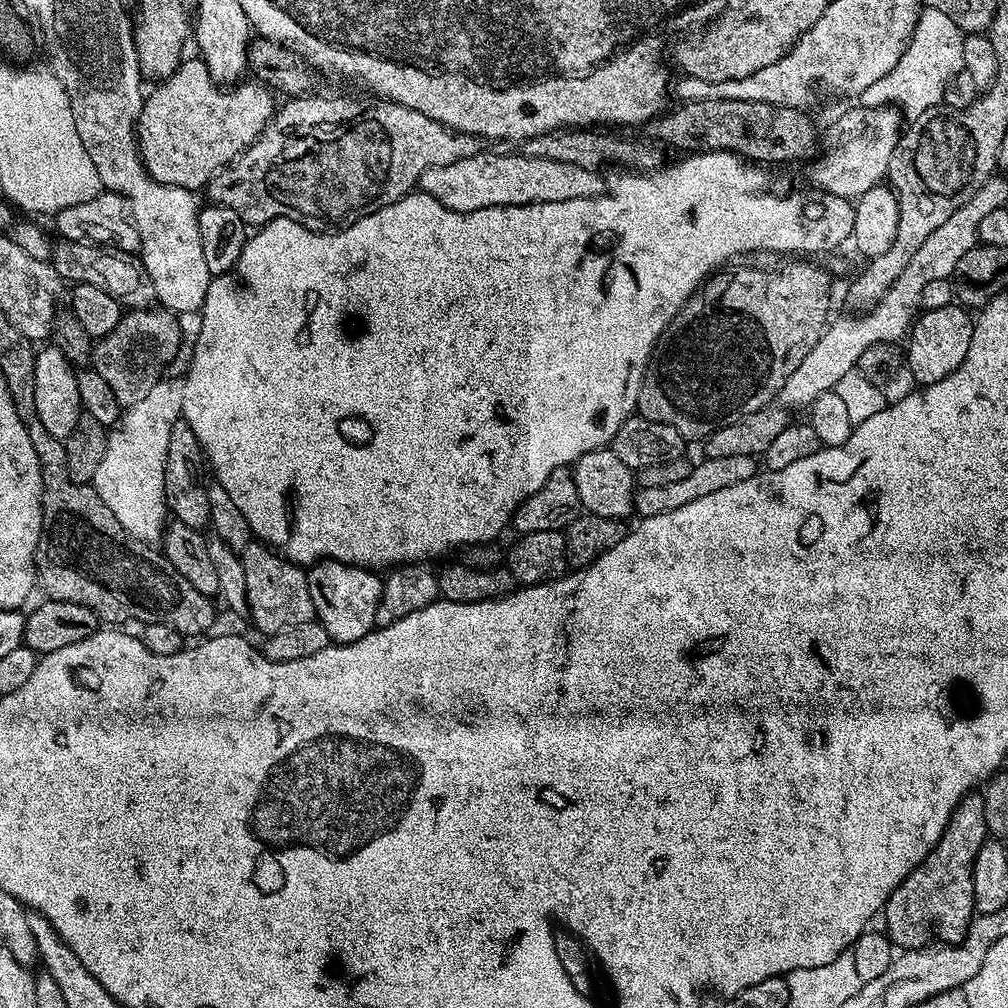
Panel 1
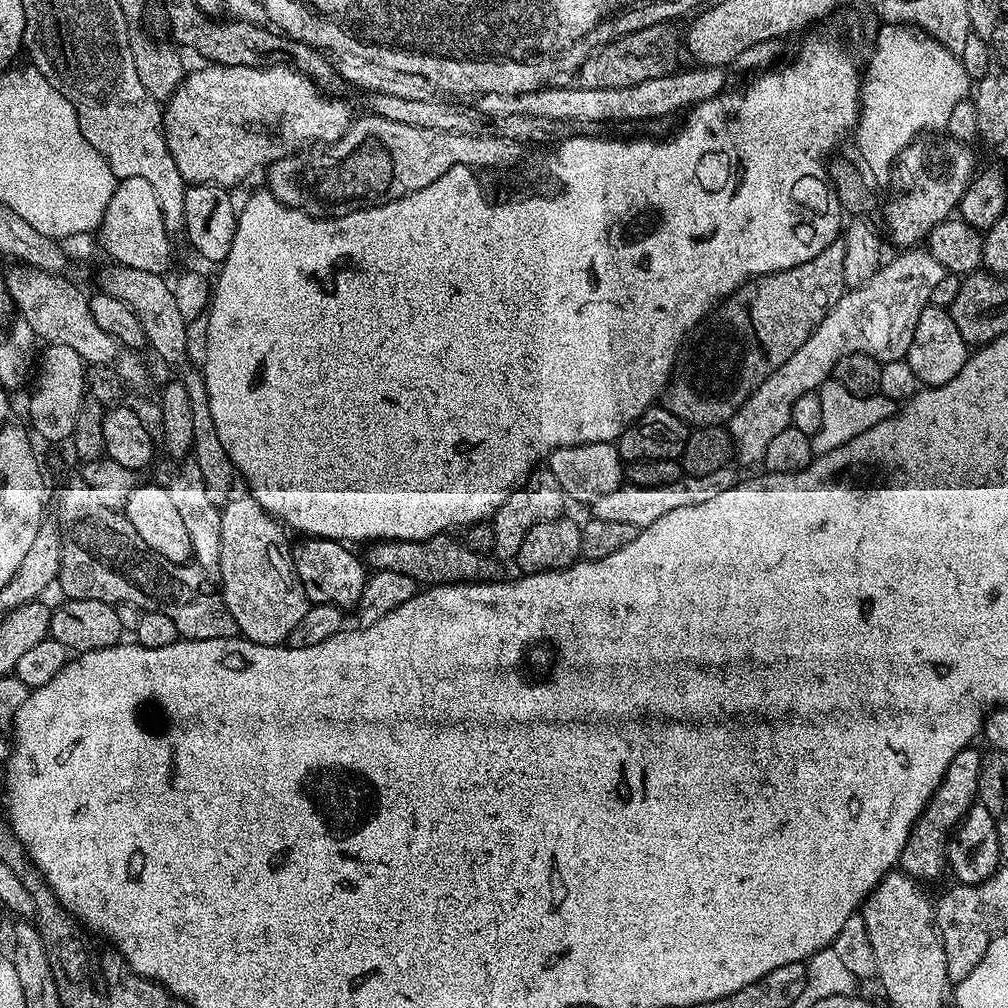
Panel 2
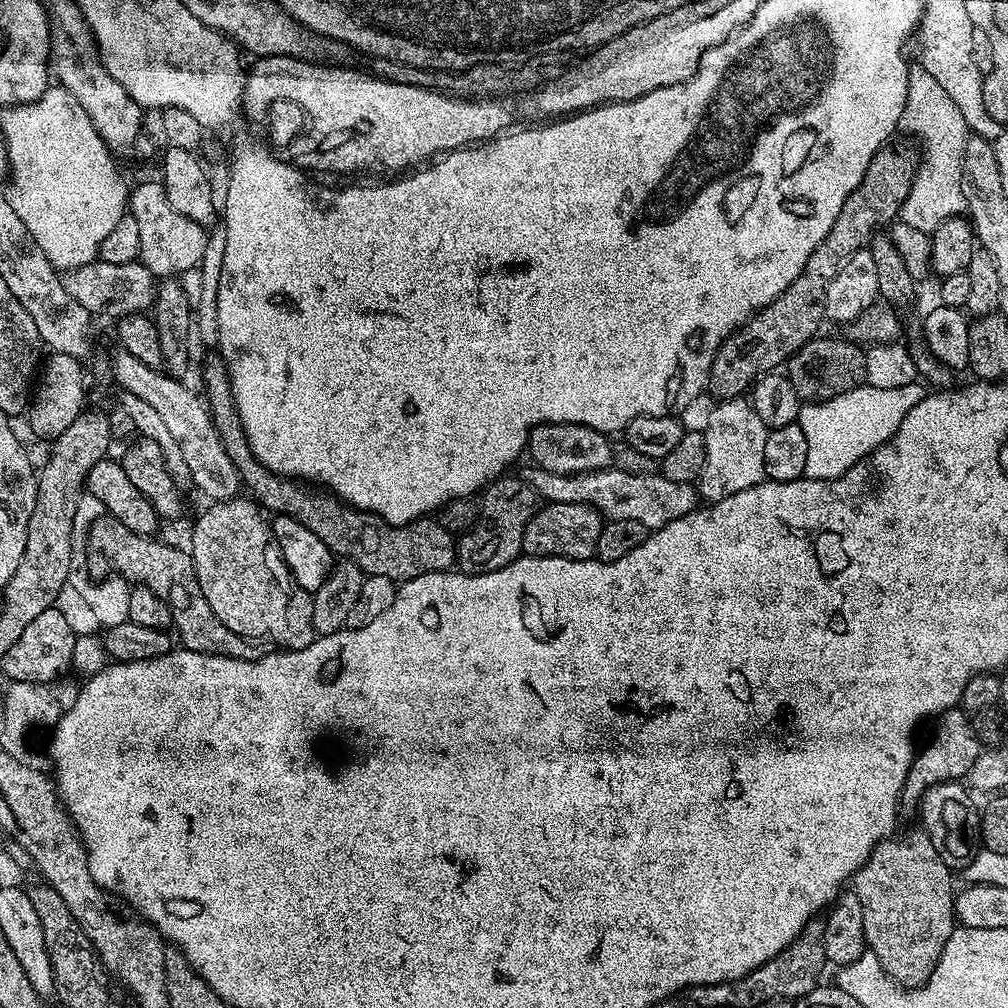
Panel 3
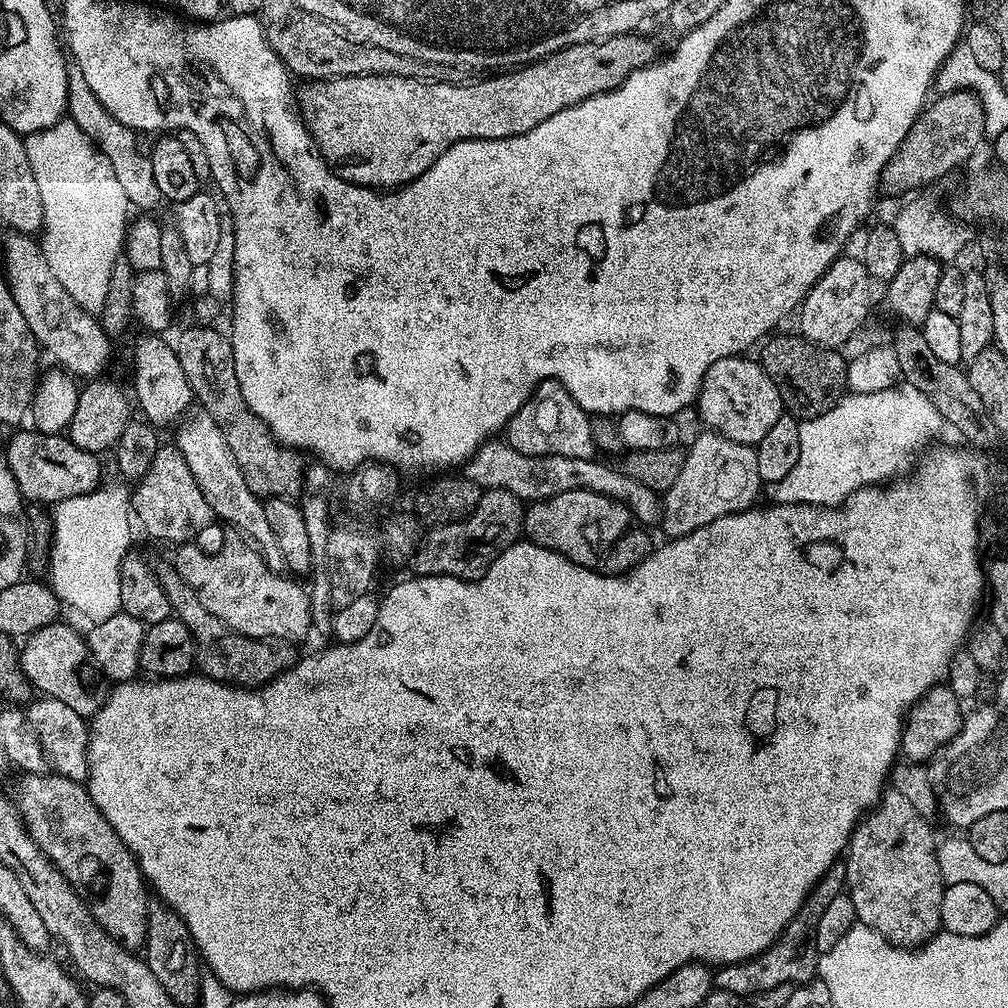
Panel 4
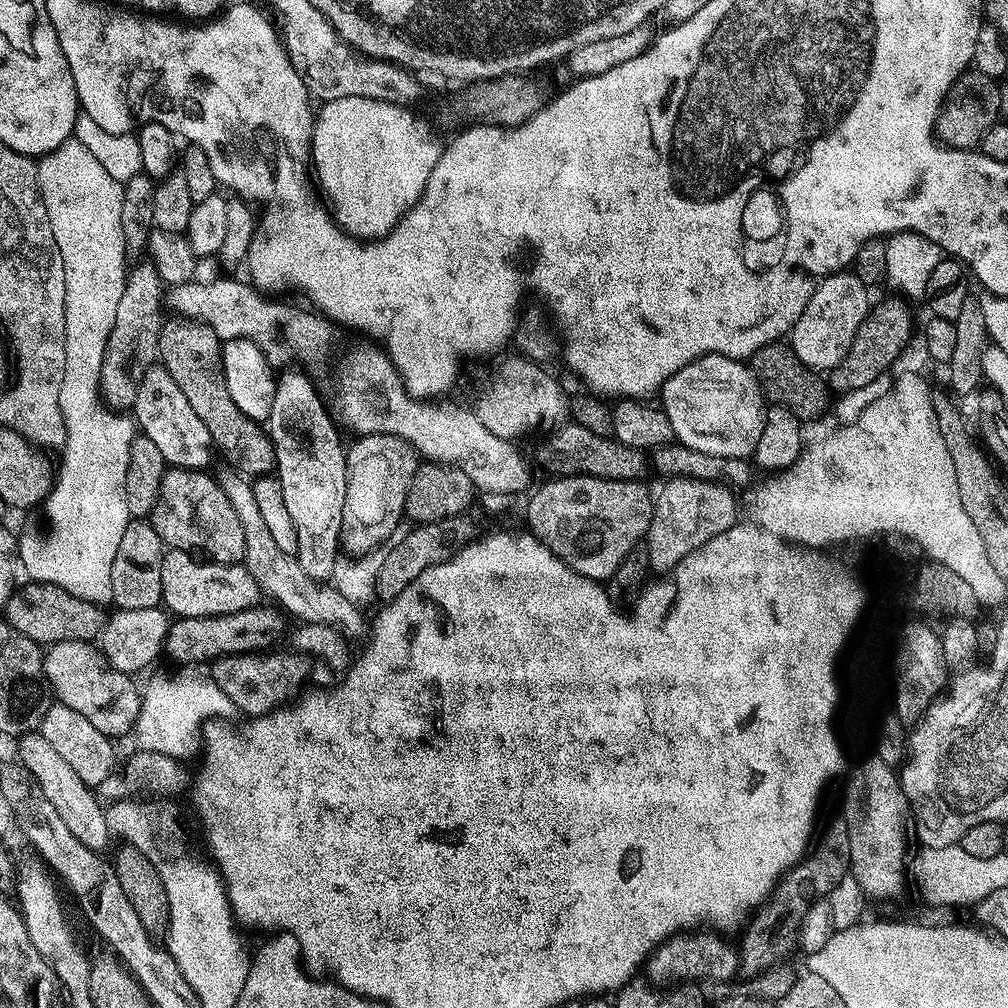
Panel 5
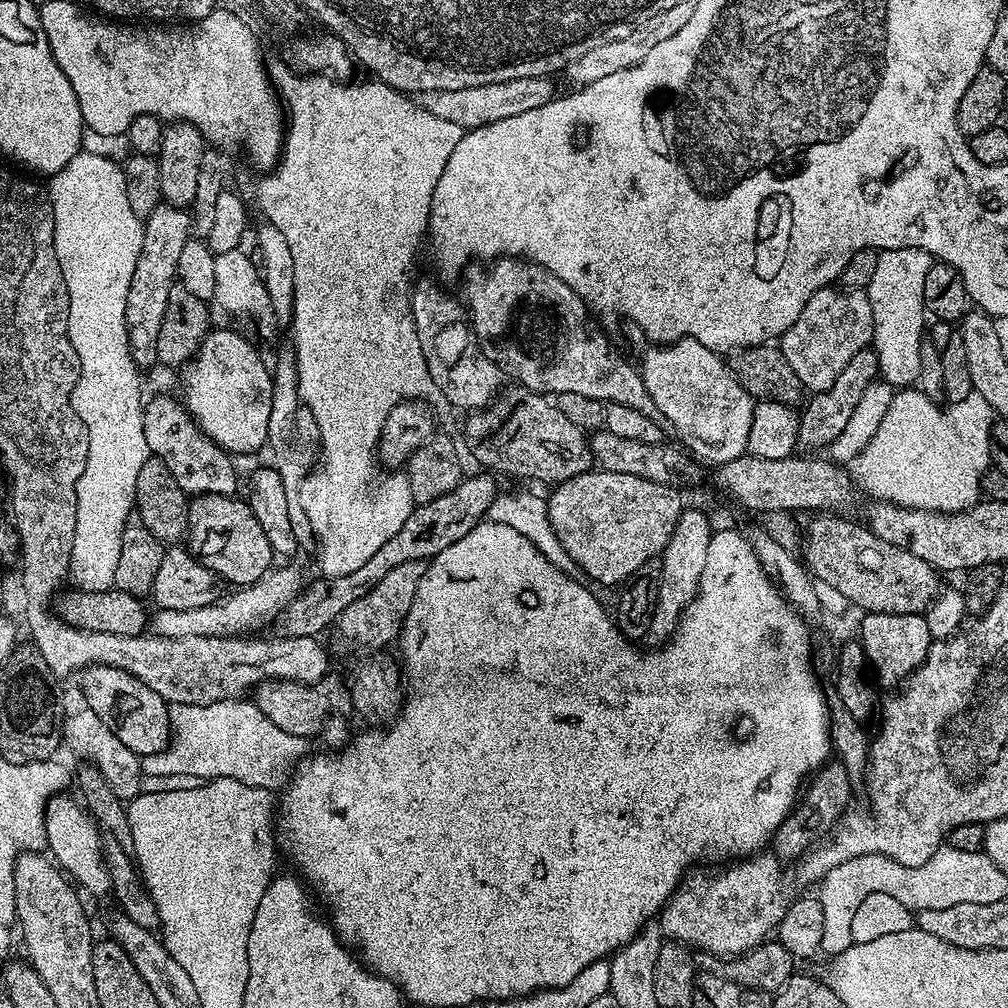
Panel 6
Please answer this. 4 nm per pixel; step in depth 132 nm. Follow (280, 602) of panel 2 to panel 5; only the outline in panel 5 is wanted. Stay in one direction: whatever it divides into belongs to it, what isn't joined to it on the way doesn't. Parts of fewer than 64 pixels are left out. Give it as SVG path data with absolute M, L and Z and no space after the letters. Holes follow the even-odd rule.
M168 548L162 558L162 604L173 617L225 616L257 607L261 603L262 593L258 582L243 563L203 564L192 556L195 555L191 551Z

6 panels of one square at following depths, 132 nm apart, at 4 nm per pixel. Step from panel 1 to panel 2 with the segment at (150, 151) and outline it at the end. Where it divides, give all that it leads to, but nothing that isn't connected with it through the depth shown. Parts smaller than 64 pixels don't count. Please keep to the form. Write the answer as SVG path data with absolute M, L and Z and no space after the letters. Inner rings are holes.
M211 62L200 67L204 68L196 68L193 72L191 69L185 75L162 108L170 158L174 158L178 174L182 174L189 185L219 184L221 188L231 189L232 184L246 179L255 168L263 169L275 160L294 156L317 142L334 141L352 125L354 111L351 106L344 100L328 96L332 94L325 94L297 68L289 68L286 64L251 68Z

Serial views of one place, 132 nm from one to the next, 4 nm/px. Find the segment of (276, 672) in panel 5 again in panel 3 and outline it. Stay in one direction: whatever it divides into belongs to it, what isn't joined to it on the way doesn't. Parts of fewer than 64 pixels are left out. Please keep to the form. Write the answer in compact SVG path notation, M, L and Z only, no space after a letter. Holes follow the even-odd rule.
M98 519L86 533L89 568L87 571L115 574L119 579L127 580L129 585L154 590L154 594L158 594L158 598L162 598L166 606L170 606L175 631L180 631L180 640L184 643L181 645L187 651L239 660L262 659L266 654L263 643L234 634L234 630L230 630L230 626L225 626L219 620L218 614L210 610L210 602L206 602L206 594L202 594L202 586L198 586L191 555L185 549L183 552L172 544L163 544L156 539L152 536L134 534L134 530L126 530L126 526L122 526L122 522L117 520Z

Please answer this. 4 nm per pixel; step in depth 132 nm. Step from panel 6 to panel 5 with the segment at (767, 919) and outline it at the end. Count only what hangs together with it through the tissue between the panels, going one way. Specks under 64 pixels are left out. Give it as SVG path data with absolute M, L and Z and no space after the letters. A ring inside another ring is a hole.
M693 930L678 936L672 936L664 944L659 944L656 951L646 961L647 979L653 985L668 984L679 986L689 982L699 982L713 978L715 981L728 982L737 975L740 957L737 949L727 944L723 935L711 930Z

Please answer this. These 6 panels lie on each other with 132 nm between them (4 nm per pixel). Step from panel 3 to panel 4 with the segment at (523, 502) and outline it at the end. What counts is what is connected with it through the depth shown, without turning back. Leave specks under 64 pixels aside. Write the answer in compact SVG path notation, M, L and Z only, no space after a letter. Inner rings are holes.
M501 488L481 491L478 506L464 520L431 529L412 554L411 570L418 576L472 578L488 567L501 552L521 539L526 508L518 497Z

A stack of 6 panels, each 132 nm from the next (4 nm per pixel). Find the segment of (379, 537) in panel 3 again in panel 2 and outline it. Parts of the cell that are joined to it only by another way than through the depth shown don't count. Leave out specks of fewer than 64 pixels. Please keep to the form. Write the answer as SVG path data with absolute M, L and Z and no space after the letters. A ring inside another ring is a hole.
M452 534L431 536L425 540L373 540L367 545L366 564L369 569L398 570L398 574L406 574L414 578L417 585L433 584L491 584L501 579L501 561L495 555L470 550L463 539Z

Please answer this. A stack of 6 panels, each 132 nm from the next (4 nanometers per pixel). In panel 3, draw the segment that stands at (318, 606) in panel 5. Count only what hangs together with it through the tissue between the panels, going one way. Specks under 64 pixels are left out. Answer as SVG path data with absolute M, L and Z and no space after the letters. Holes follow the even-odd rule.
M123 350L117 351L117 356L112 360L112 376L121 385L123 391L142 398L166 422L166 427L178 442L178 450L182 450L182 458L186 458L186 466L192 475L191 483L204 496L209 496L209 501L223 502L235 500L241 495L242 485L240 475L230 462L230 454L222 446L218 438L218 430L214 426L212 416L208 413L208 405L201 393L184 385L183 379L169 376L163 371L146 366L146 362L138 362L134 354Z

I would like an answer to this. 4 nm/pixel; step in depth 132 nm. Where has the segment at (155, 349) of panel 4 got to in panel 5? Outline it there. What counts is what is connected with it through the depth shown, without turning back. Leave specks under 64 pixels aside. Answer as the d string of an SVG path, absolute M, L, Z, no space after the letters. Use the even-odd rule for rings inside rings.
M157 362L145 368L140 383L136 386L136 401L132 403L131 411L142 435L150 438L150 442L154 442L158 450L162 450L165 465L197 470L209 467L207 464L212 460L214 448L210 430L206 430L202 418L194 414L190 402L186 402L186 394L182 394L178 382L170 378L163 364Z

